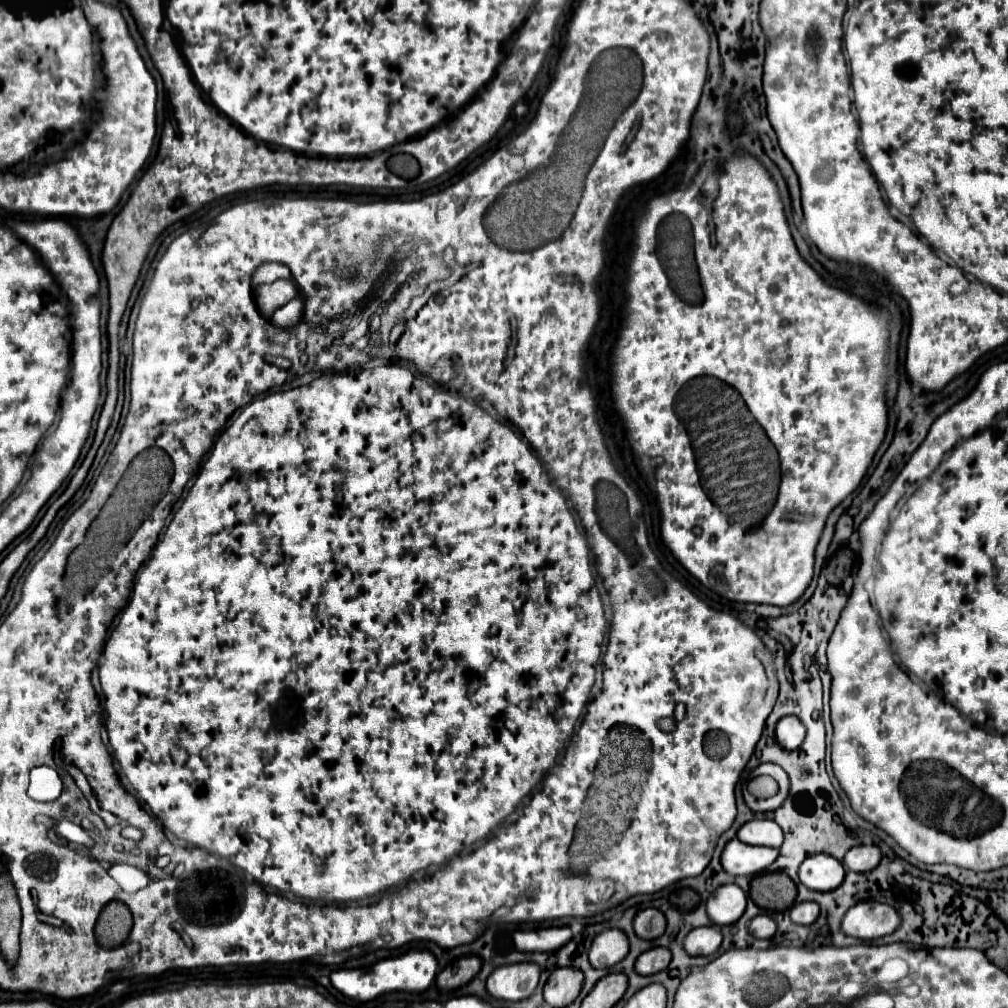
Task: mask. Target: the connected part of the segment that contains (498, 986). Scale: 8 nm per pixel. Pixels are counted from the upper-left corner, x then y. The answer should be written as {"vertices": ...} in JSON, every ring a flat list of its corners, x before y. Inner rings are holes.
{"vertices":[[510,963,496,967,490,973,486,989,494,999,520,1001,534,993,538,979,540,967,536,963]]}

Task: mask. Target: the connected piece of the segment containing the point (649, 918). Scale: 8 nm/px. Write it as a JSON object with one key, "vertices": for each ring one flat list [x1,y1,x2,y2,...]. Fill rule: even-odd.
{"vertices":[[644,909,634,917,634,931,642,939,656,939,666,929,666,917,658,909]]}

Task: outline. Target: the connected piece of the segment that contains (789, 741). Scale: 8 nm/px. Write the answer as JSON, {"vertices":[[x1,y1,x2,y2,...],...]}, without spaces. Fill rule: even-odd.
{"vertices":[[788,715,788,717,782,717,776,725,776,739,782,747,786,749,798,749,804,741,804,735,806,735,806,727,802,725,802,721,794,715]]}

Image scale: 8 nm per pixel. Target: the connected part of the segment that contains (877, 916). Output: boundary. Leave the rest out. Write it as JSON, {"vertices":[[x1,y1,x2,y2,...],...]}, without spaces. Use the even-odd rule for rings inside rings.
{"vertices":[[858,903,842,919,842,929,850,937,878,939,900,927,900,913,886,903]]}

